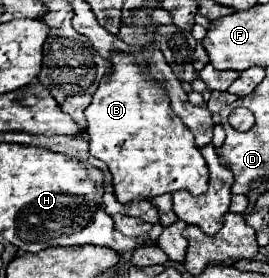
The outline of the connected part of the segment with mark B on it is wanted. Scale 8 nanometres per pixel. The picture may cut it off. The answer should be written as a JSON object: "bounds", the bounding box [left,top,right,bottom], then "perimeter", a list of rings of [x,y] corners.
{"bounds":[86,52,208,204],"perimeter":[[[114,52],[110,60],[112,74],[100,82],[96,94],[92,96],[92,104],[86,108],[86,132],[90,142],[90,154],[102,160],[112,172],[116,200],[128,204],[132,200],[148,200],[166,192],[172,194],[176,190],[188,190],[192,196],[204,194],[208,190],[208,166],[194,144],[194,134],[182,124],[182,120],[170,108],[170,98],[166,90],[160,84],[156,84],[142,70],[142,66],[138,66],[132,54]]]}

